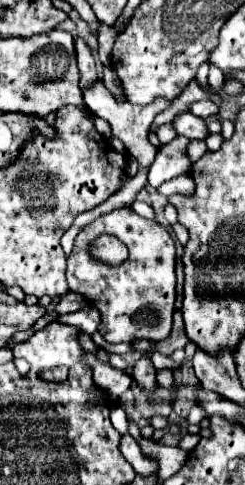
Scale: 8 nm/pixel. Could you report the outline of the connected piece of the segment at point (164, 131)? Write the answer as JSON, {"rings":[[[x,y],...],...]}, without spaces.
{"rings":[[[164,123],[164,125],[156,127],[156,135],[158,135],[158,139],[160,139],[160,143],[162,143],[162,145],[170,143],[170,141],[176,137],[174,125],[172,125],[172,123]]]}

